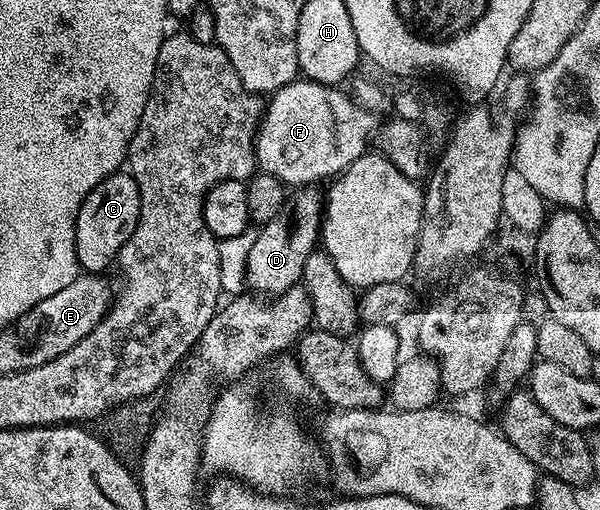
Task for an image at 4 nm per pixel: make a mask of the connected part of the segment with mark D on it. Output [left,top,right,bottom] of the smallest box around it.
[245,185,324,297]

